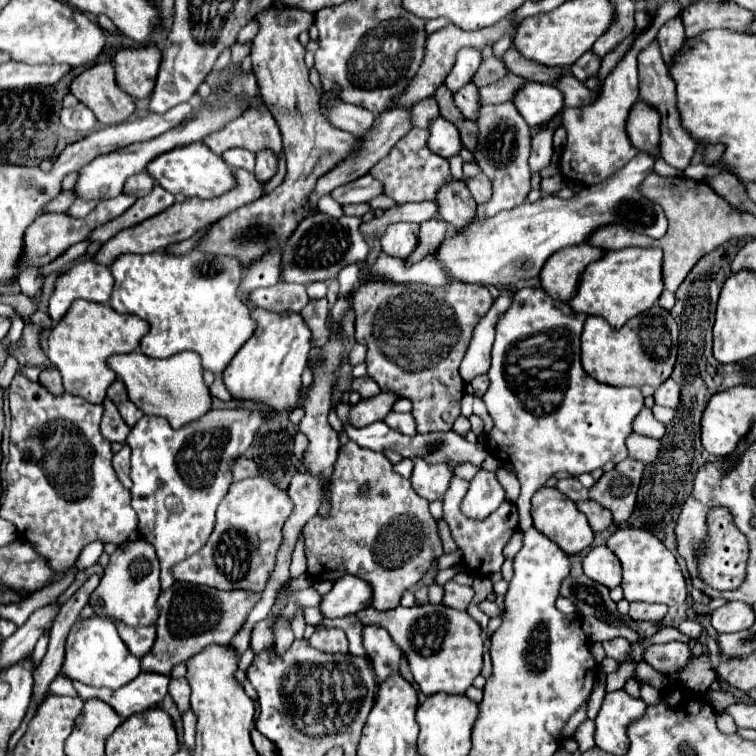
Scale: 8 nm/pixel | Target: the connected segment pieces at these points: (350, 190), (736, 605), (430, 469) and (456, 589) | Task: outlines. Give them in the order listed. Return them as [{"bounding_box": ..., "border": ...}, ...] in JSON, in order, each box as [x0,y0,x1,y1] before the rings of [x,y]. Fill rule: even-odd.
[{"bounding_box":[331,173,383,205],"border":[[[369,173],[363,175],[361,179],[355,179],[347,185],[337,187],[331,197],[341,203],[341,205],[351,205],[351,203],[369,203],[371,199],[383,195],[383,183],[379,183],[375,177]]]},{"bounding_box":[711,601,755,633],"border":[[[729,601],[711,615],[711,625],[717,629],[717,633],[737,633],[751,627],[755,621],[753,609],[747,603]]]},{"bounding_box":[411,459,451,501],"border":[[[415,459],[415,469],[411,475],[411,485],[417,495],[427,501],[443,499],[449,483],[451,483],[451,469],[447,465],[429,465],[423,459]]]},{"bounding_box":[443,581,475,611],"border":[[[447,581],[445,583],[445,597],[443,597],[443,605],[451,607],[451,609],[459,609],[465,611],[473,599],[475,591],[469,585],[457,585],[455,581]]]}]

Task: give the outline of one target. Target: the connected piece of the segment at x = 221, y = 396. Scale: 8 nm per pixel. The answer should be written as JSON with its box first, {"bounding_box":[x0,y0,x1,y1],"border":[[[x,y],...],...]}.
{"bounding_box":[211,375,231,401],"border":[[[219,375],[215,377],[215,383],[211,385],[211,395],[213,395],[215,399],[219,399],[219,401],[231,401],[231,395],[229,395],[229,391],[225,389],[223,379],[221,379]]]}

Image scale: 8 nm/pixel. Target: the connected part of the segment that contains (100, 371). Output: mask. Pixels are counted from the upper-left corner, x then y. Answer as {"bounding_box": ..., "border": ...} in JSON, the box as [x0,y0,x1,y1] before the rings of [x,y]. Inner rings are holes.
{"bounding_box":[47,299,147,403],"border":[[[79,299],[79,303],[73,303],[71,311],[49,331],[47,357],[61,371],[67,393],[79,395],[89,403],[103,403],[107,387],[115,381],[115,373],[107,367],[107,357],[135,351],[147,331],[147,321],[137,315],[119,315],[109,305]],[[75,385],[81,385],[81,389],[75,389]]]}

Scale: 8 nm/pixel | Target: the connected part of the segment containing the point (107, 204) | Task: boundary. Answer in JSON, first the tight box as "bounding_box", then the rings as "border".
{"bounding_box":[21,195,137,267],"border":[[[117,195],[115,199],[105,199],[101,201],[87,217],[83,219],[75,219],[67,213],[43,213],[39,215],[39,219],[35,219],[27,231],[25,231],[25,253],[23,253],[23,259],[21,259],[21,267],[27,267],[27,265],[47,265],[51,261],[55,261],[57,257],[61,257],[71,245],[87,239],[91,235],[91,231],[119,215],[123,215],[133,203],[137,201],[135,195]]]}

